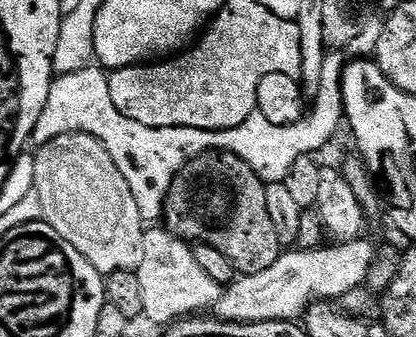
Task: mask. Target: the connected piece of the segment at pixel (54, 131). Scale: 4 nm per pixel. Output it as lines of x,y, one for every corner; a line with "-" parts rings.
362,27
351,43
326,52
321,80
323,88
312,98
313,114
309,121
307,117
294,125
276,125
267,120
267,115
255,112
247,115
239,127
223,131
203,131
199,127
143,127
143,123
127,119
127,115
115,107
111,100
109,73
104,68
90,67
74,73
62,73
54,80
47,95
47,107
43,107
39,123
35,123
31,141
34,146
40,147
51,143
51,139
59,139
59,135
64,133
86,133
99,139
103,147
111,151
111,159
115,159
115,167
119,167
123,179
127,179
131,195
135,195
135,204
139,206
141,220
157,223
162,220
173,180
181,174
185,165
204,153
234,153
266,185
284,183
291,167
295,167
295,159
316,154
316,149
323,148
336,135
340,125
342,128
345,104
341,77
352,61
372,58
378,43
379,32

